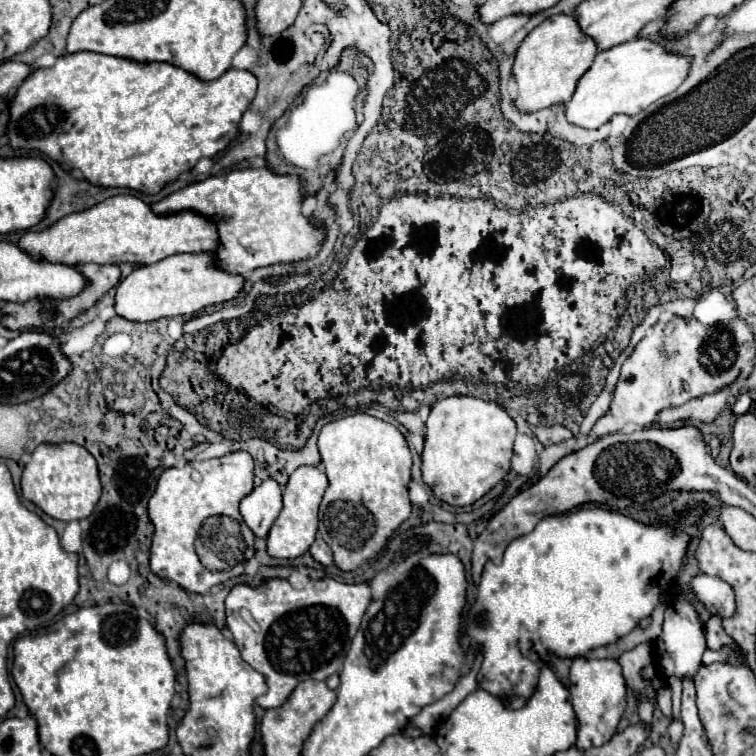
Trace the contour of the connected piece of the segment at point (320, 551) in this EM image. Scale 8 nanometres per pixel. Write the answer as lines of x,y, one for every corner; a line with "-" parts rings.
317,536
317,540
313,542
313,546
311,546
309,554
311,554
319,564
323,564
323,566
331,566
331,564
333,564
331,548
329,548
329,546
325,544
325,540
323,540
323,538
319,538
319,536

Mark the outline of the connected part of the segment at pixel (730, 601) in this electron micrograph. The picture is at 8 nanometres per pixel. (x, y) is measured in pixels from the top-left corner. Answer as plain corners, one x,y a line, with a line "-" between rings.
699,574
691,580
691,590
693,590
693,596
699,602
703,602
703,606
713,614
721,618
735,616
735,594
727,582
715,576

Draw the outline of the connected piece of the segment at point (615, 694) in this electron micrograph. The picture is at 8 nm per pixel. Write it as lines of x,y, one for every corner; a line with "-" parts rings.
575,658
571,664
571,702
577,714
577,748
589,750
603,746
617,732
619,720
625,712
625,680
617,660
587,660

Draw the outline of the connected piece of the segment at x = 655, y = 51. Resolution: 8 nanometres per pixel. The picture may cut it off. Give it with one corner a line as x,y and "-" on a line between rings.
635,38
595,56
591,68
579,78
573,98
565,104
567,122
595,130
615,114
639,114
659,98
671,94
687,76
689,58
665,52
661,44

